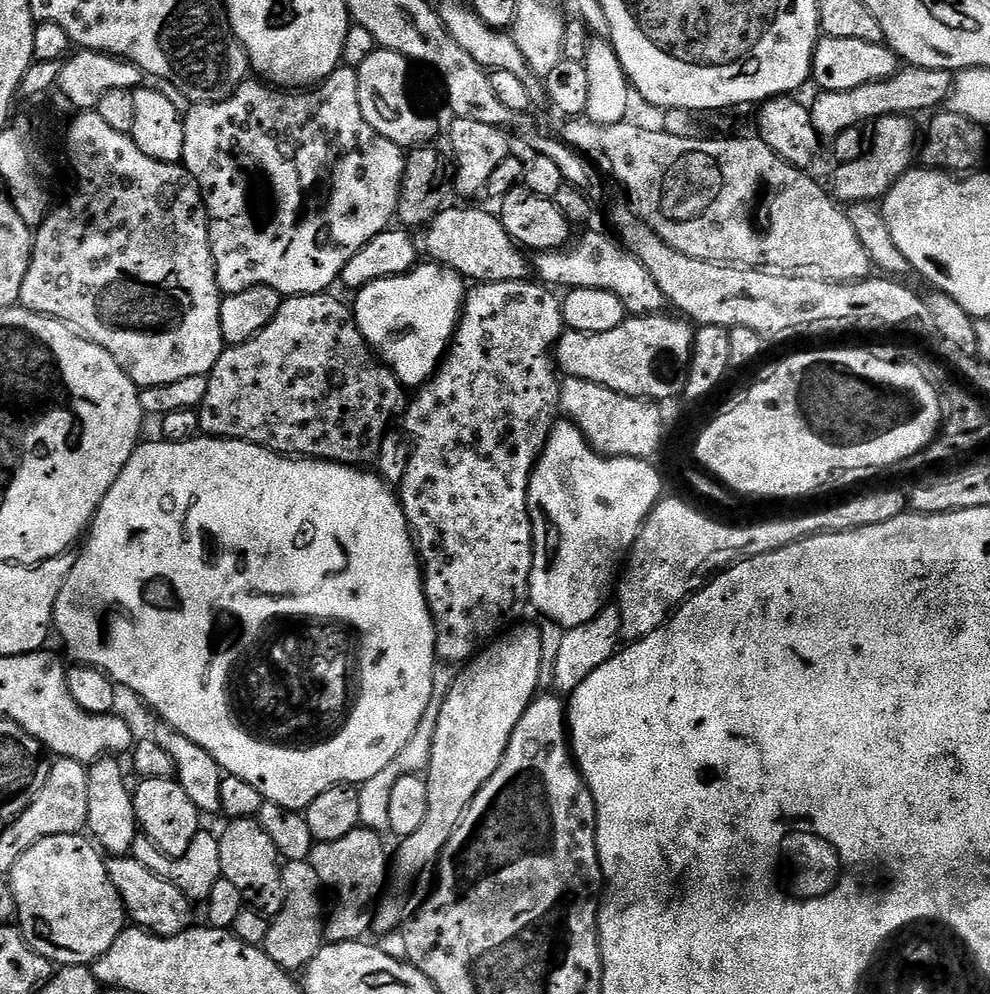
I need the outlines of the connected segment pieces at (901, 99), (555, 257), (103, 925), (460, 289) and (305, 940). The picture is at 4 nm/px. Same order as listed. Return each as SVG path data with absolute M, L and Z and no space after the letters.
M904 66L897 71L896 75L886 80L875 80L854 90L821 91L820 97L810 104L812 121L816 127L816 133L825 141L832 142L846 130L867 125L867 120L875 122L884 116L911 117L912 112L931 113L941 107L939 104L943 100L945 103L951 97L953 83L954 76L951 72Z
M592 232L573 252L557 250L539 253L534 260L535 271L537 268L544 275L544 280L548 283L545 285L555 286L557 289L593 288L614 294L622 302L629 317L661 315L669 307L669 302L662 294L658 282L654 282L650 270L646 270L646 266L642 266L636 256L613 240Z
M60 834L34 842L14 862L6 880L14 916L20 919L20 935L39 956L56 966L95 964L98 957L114 946L122 931L122 906L114 899L105 857L91 839L84 838L80 834Z
M435 262L427 265L424 270L413 269L407 276L376 280L355 293L354 319L358 330L364 335L364 341L376 353L380 363L385 364L408 390L419 389L435 376L437 368L453 343L466 295L465 281L452 269Z
M289 863L283 869L282 884L283 880L284 909L276 917L271 917L262 947L265 954L282 966L285 972L296 974L307 968L326 943L326 908L322 896L316 893L318 881L313 875L311 863Z

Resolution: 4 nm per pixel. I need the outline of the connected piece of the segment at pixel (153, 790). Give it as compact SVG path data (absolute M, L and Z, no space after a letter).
M141 779L139 783L132 792L132 805L139 831L148 835L145 836L147 843L166 856L175 858L186 854L186 850L190 850L190 842L194 842L194 838L202 831L200 809L194 802L190 802L190 796L180 785L179 779Z

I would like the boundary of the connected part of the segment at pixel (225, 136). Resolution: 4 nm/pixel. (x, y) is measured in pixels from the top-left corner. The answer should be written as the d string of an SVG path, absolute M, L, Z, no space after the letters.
M339 67L327 80L311 90L281 90L264 82L245 82L228 100L217 104L192 104L184 117L185 170L198 182L204 195L204 208L208 211L208 229L212 239L212 253L216 263L216 281L224 296L234 296L251 288L273 288L281 297L319 296L327 293L332 283L341 279L344 267L354 254L362 250L374 237L393 223L396 204L400 200L400 188L404 184L406 167L405 149L399 148L366 122L358 98L359 71L355 68Z

